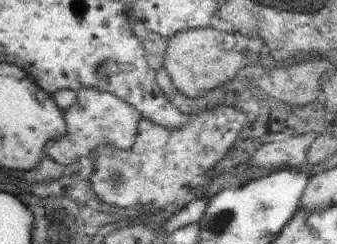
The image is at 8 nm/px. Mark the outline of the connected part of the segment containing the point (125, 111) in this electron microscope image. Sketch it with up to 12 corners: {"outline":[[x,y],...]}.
{"outline":[[80,90],[66,136],[46,156],[74,166],[100,148],[132,150],[142,120],[128,102]]}

